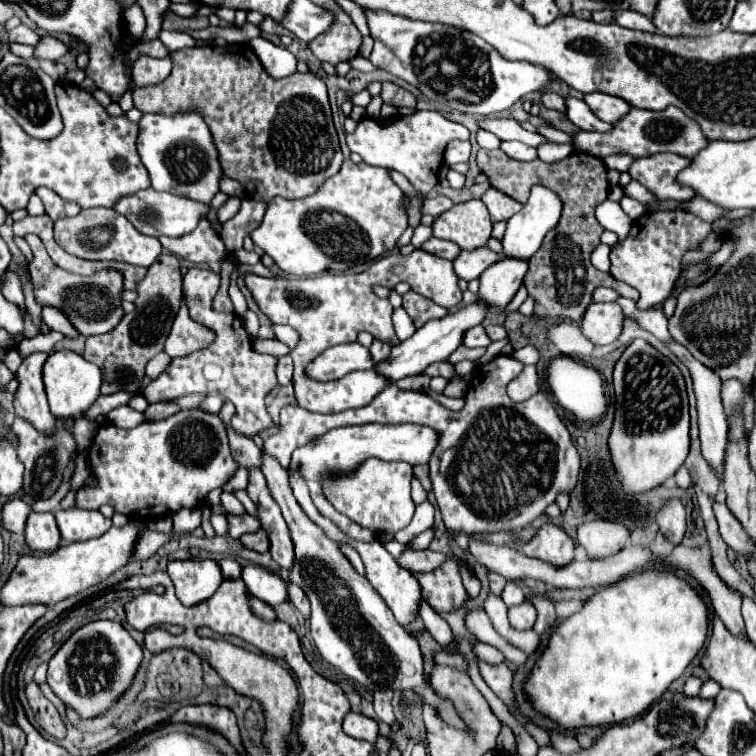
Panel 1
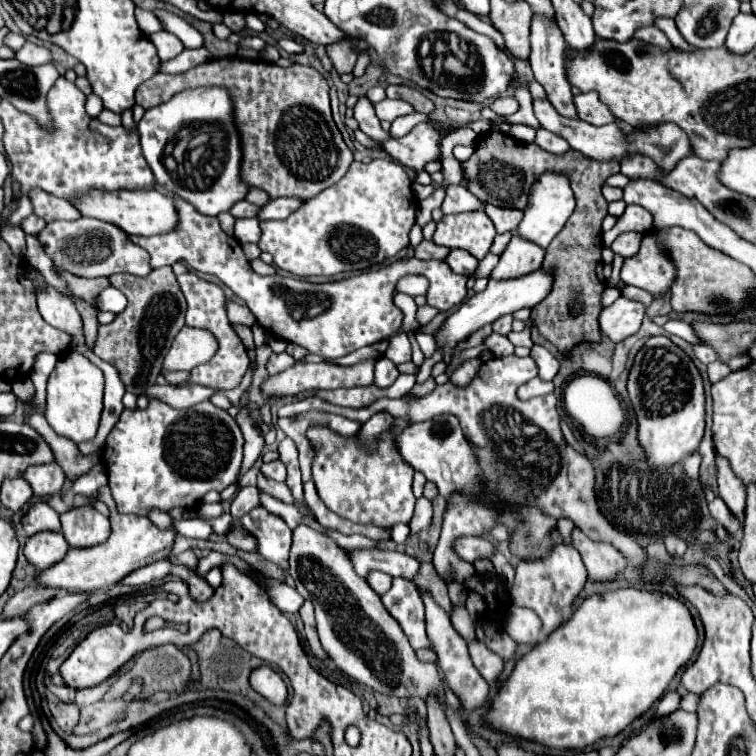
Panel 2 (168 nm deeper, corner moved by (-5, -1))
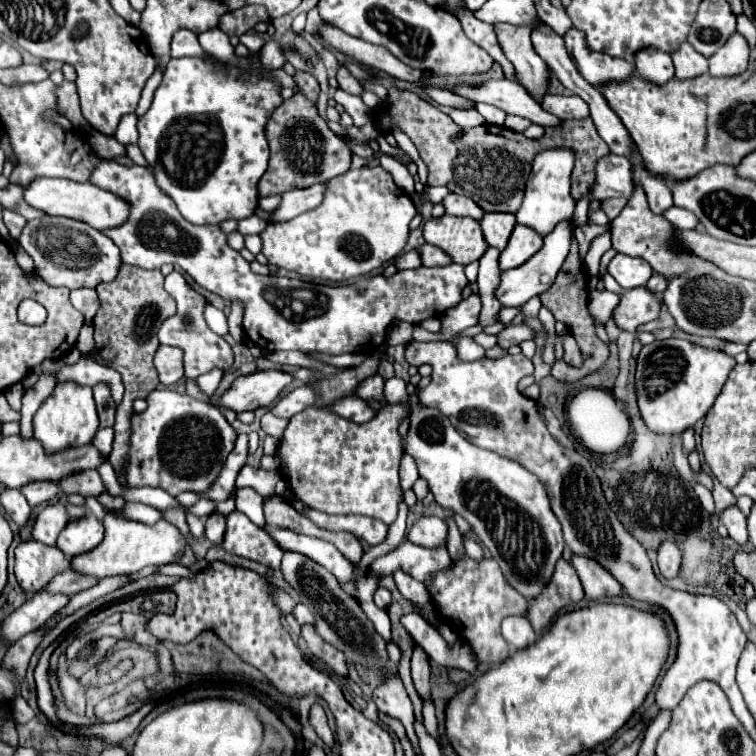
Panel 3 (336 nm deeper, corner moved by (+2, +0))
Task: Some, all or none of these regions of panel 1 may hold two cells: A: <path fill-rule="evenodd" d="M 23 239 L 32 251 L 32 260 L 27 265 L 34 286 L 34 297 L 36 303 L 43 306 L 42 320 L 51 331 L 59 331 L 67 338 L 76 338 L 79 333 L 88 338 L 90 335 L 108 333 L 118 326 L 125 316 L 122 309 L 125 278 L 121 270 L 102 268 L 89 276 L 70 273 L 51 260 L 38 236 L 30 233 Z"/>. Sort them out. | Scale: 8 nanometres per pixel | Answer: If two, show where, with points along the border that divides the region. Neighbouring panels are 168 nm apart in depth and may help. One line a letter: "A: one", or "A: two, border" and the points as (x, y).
A: two, border (43, 306), (48, 305), (59, 309), (77, 330), (78, 334)

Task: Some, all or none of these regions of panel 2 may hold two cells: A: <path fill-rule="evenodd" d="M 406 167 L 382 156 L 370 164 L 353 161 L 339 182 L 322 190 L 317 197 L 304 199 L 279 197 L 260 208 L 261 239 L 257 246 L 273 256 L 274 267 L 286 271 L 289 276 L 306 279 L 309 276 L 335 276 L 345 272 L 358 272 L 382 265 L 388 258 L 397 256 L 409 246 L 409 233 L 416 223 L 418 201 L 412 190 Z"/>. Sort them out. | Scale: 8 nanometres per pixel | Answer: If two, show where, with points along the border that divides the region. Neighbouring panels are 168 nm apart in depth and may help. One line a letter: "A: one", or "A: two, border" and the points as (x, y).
A: two, border (304, 201), (285, 219), (260, 221)

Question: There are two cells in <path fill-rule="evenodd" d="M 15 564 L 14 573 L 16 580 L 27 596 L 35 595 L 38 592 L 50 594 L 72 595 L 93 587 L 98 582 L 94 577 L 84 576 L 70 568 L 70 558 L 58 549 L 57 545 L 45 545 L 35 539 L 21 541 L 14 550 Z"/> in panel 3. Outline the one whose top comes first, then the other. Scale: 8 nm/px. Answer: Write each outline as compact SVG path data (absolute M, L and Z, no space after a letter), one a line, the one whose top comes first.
M34 538L21 541L14 554L16 580L28 597L40 592L55 575L70 568L70 558L57 545L45 545Z
M67 569L63 573L55 575L48 584L40 589L41 593L72 595L93 587L98 582L94 577L84 576L74 570Z

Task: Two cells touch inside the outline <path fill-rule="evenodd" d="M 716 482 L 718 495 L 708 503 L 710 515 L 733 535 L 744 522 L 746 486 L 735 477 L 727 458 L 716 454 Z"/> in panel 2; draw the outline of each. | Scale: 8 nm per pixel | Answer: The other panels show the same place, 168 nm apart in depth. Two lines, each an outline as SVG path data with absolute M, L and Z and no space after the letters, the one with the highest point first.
M716 454L716 482L718 483L718 497L723 499L727 509L739 520L744 522L744 510L746 507L746 486L735 477L727 458Z
M717 496L709 502L708 510L716 523L721 523L727 529L729 535L733 535L741 526L739 520L737 520L737 518L731 514L730 510L727 509L727 506L721 497Z

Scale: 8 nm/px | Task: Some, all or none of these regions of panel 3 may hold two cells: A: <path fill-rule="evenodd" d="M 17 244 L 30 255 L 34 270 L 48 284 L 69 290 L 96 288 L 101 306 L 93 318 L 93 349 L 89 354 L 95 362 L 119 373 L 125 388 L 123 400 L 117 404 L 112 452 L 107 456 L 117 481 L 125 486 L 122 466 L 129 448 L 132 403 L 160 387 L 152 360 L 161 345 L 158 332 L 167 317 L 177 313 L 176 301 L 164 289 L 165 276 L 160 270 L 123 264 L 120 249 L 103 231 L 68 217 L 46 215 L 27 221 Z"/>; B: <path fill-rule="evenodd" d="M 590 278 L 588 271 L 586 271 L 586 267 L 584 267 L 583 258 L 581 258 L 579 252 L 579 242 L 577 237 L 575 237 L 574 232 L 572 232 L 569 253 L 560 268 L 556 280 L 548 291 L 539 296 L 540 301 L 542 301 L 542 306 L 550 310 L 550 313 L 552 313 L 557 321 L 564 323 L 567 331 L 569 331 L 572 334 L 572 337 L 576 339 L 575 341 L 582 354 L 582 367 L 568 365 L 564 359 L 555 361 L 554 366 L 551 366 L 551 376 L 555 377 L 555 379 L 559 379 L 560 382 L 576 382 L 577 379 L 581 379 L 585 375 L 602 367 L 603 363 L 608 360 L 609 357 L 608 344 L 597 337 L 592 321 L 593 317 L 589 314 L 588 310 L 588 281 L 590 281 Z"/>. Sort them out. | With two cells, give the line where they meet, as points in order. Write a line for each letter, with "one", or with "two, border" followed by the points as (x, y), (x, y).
A: two, border (123, 264), (112, 280), (100, 282), (95, 287)
B: one

